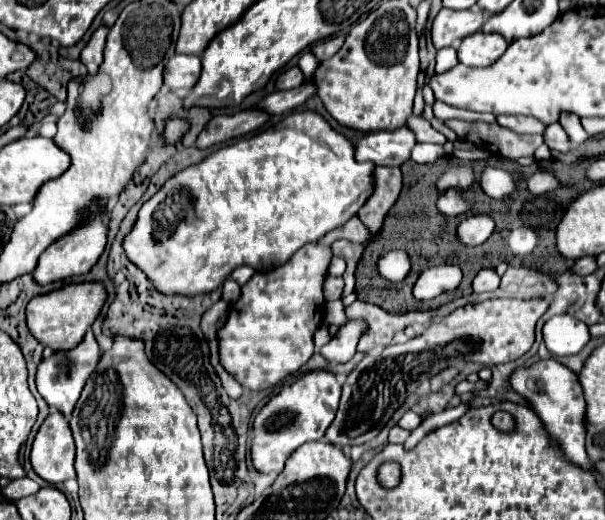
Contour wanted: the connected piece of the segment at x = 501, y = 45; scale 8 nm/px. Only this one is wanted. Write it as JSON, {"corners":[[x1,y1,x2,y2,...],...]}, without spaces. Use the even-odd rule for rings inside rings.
{"corners":[[479,30,461,40,457,54,459,62,465,66,491,66,507,50,507,46,509,44,503,36]]}

